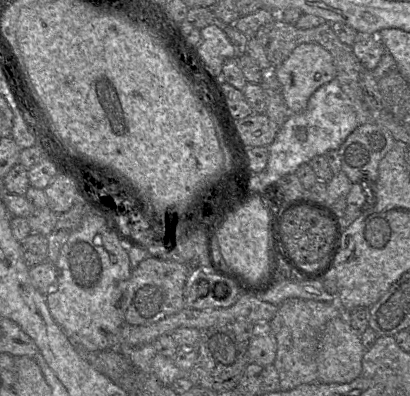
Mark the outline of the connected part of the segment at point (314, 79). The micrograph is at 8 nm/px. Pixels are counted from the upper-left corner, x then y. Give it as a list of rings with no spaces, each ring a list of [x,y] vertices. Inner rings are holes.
[[[318,43],[298,45],[281,65],[273,69],[274,75],[281,85],[282,95],[290,113],[303,112],[311,95],[319,87],[336,78],[333,57]]]

